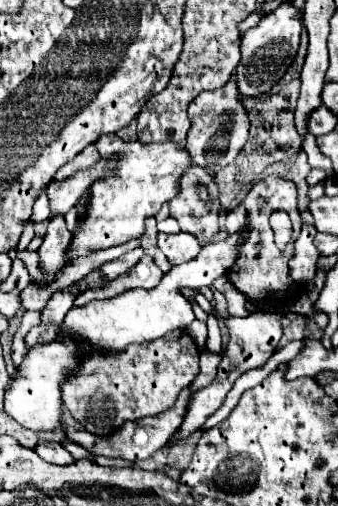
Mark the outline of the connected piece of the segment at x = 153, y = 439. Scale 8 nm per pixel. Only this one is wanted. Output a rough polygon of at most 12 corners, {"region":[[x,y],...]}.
{"region":[[191,389],[173,409],[127,421],[97,437],[65,427],[93,455],[141,461],[165,447],[181,425]]}

